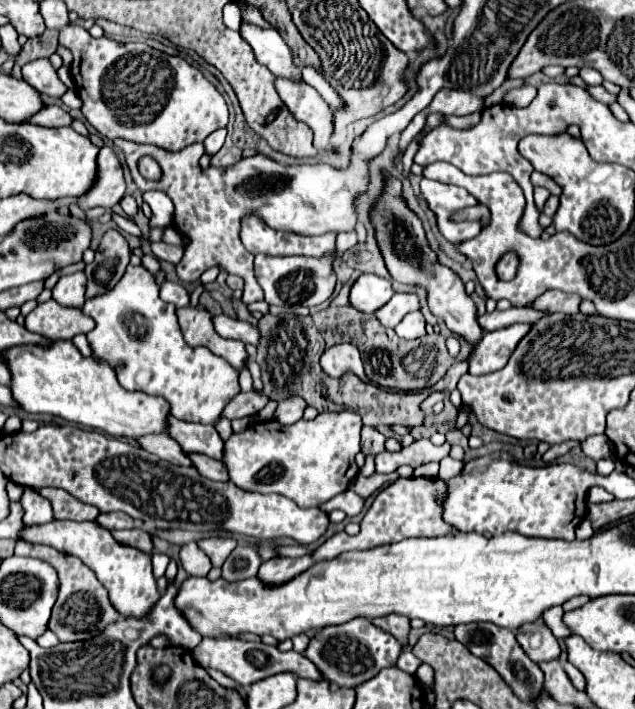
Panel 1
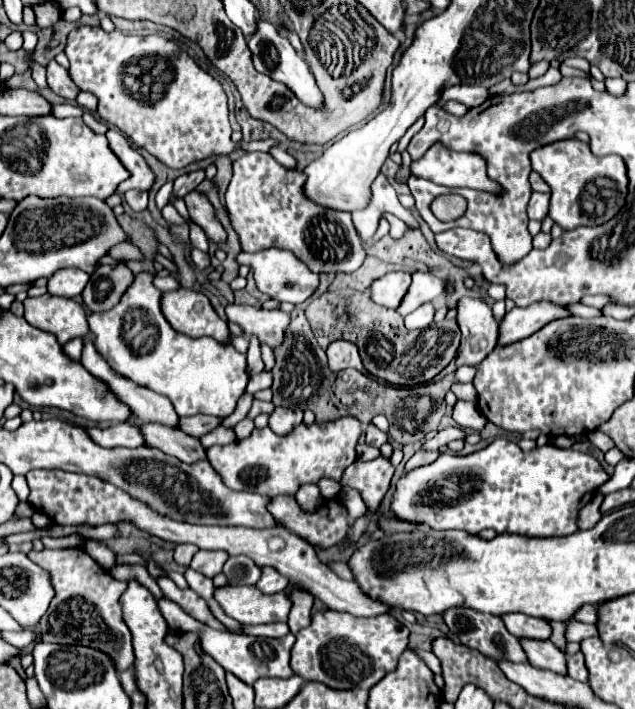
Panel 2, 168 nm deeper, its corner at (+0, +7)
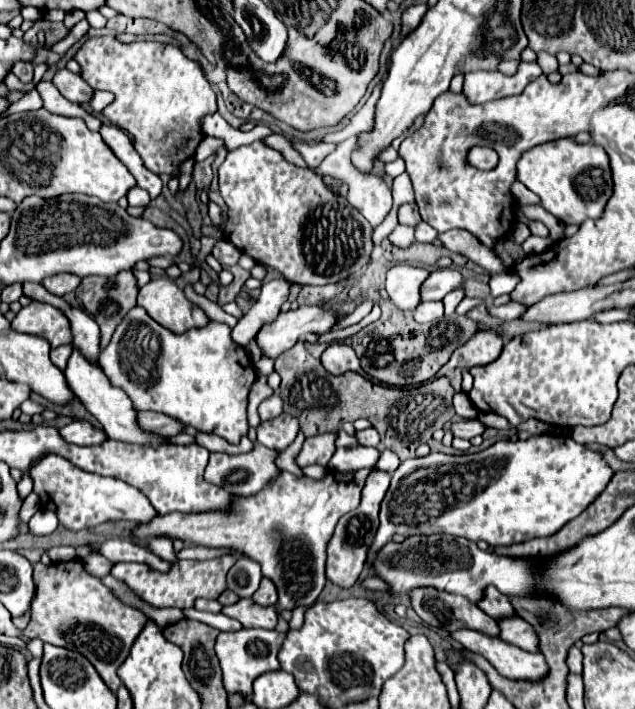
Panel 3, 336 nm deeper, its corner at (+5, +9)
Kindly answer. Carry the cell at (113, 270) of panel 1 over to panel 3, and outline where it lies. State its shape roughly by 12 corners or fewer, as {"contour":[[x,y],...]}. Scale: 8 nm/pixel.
{"contour":[[131,271],[85,277],[77,301],[101,329],[101,351],[115,325],[137,307]]}

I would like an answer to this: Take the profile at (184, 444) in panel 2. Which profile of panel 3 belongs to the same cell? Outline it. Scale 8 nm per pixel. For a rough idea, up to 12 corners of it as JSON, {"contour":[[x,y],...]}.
{"contour":[[73,349],[69,389],[109,439],[163,445],[145,433],[123,389]]}

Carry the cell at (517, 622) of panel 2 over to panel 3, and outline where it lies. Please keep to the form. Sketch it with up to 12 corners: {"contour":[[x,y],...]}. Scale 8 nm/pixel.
{"contour":[[495,587],[477,607],[493,619],[511,617],[515,611],[507,595]]}

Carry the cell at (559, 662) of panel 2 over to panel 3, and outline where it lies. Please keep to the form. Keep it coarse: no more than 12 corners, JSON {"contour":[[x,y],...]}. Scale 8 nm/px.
{"contour":[[521,617],[497,621],[499,637],[525,651],[537,651],[537,635]]}

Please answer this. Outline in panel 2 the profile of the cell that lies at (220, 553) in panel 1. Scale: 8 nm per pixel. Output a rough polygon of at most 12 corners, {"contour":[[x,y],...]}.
{"contour":[[198,551],[190,563],[206,577],[222,571],[226,551]]}

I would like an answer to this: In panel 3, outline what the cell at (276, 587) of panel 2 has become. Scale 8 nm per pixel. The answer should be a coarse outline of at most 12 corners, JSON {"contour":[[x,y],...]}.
{"contour":[[263,577],[253,601],[259,605],[277,605],[277,589]]}

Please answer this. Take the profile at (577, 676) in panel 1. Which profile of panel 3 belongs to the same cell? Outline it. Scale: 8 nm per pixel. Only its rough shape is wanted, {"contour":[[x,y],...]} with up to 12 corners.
{"contour":[[577,647],[567,653],[571,673],[581,673],[583,655]]}

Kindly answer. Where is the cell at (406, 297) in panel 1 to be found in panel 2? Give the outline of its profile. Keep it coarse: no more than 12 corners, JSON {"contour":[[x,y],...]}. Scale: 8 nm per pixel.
{"contour":[[412,273],[412,283],[400,301],[406,317],[422,303],[444,291],[432,273]]}

